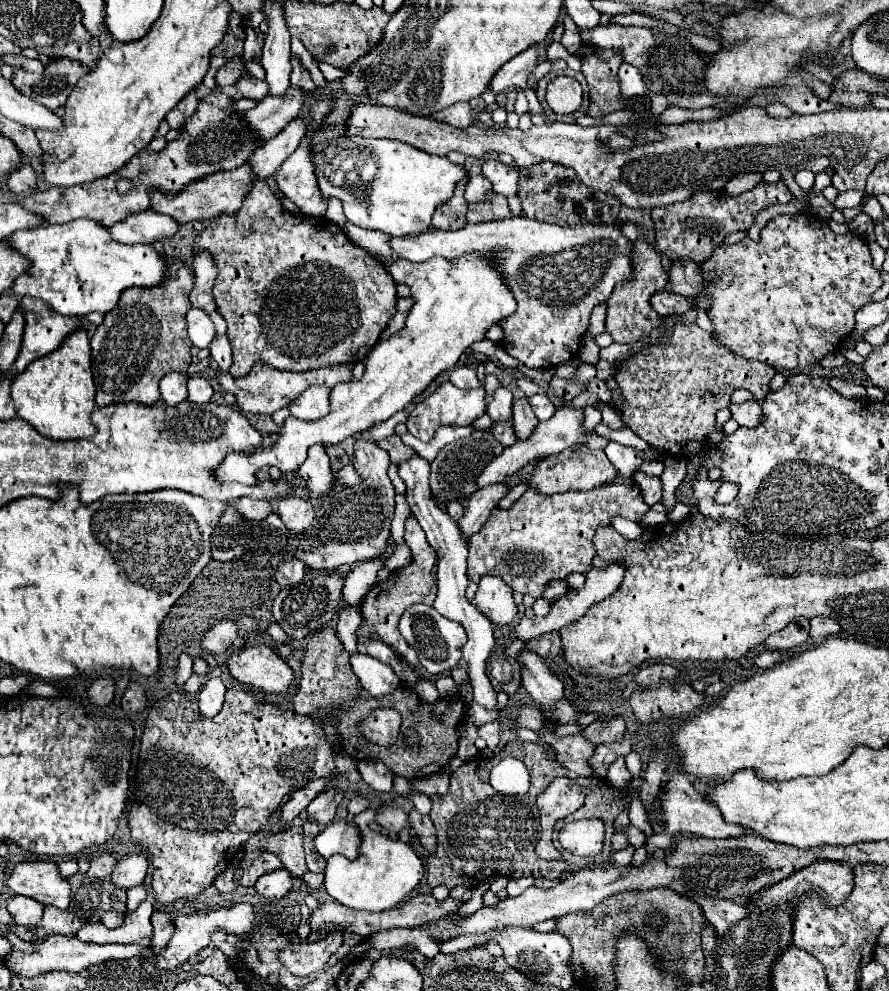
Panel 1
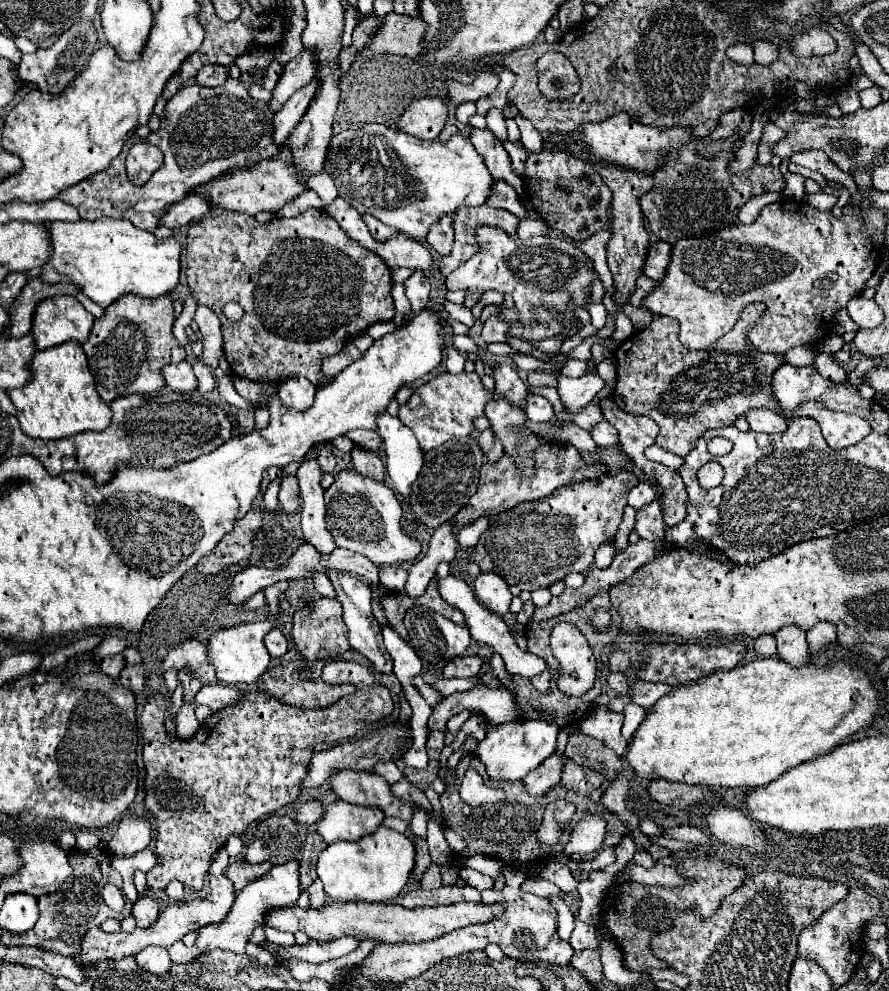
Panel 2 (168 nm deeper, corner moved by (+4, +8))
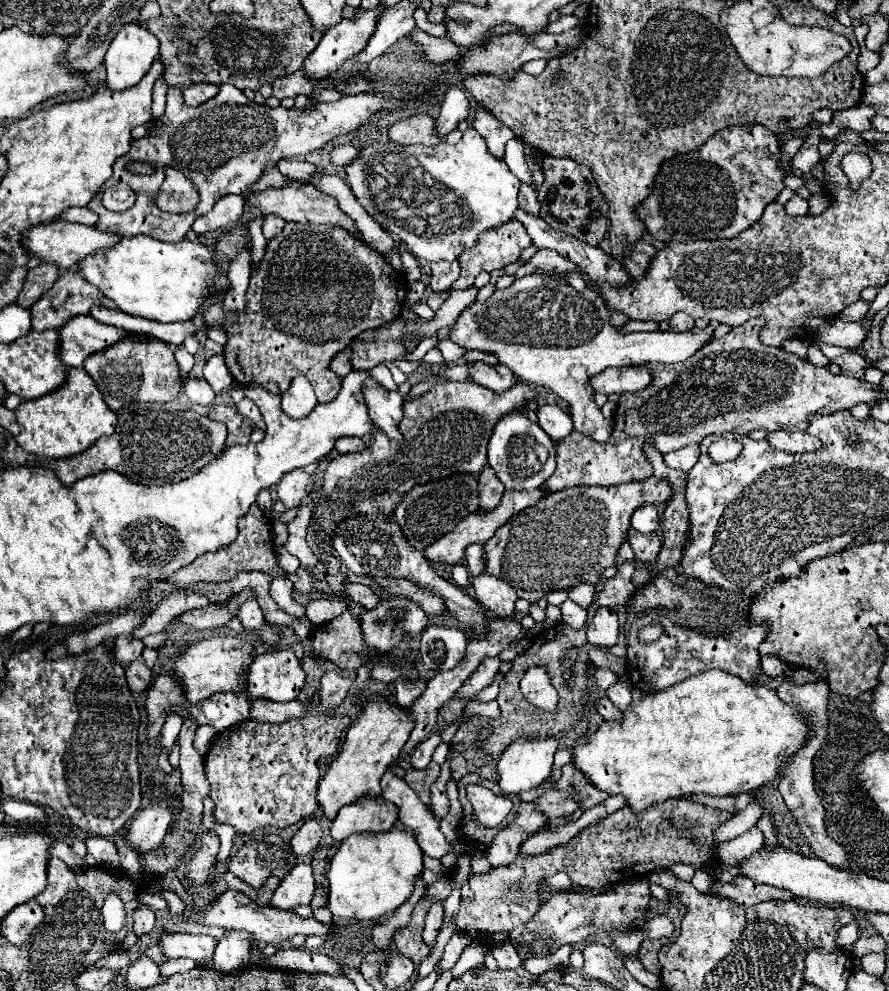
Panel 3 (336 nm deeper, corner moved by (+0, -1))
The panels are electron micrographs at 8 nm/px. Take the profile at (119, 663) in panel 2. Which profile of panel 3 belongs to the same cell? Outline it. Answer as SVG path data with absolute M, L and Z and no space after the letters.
M119 635L115 639L115 649L113 649L113 655L115 655L115 661L121 665L121 667L127 667L131 661L135 661L143 651L143 643L141 639L133 639L129 635Z

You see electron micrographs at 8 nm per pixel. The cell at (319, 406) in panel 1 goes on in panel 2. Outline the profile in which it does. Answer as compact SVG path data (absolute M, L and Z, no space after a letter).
M291 376L283 384L279 384L277 396L283 400L285 406L295 410L307 410L313 404L315 386L303 376Z

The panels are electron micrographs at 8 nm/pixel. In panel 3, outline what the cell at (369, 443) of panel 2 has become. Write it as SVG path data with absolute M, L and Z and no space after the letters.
M341 437L339 441L335 441L335 449L339 453L357 453L365 449L365 443L363 439L357 439L357 437Z

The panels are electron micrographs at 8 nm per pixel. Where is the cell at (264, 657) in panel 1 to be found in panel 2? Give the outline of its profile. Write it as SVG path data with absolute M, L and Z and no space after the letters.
M283 580L262 590L269 606L268 617L263 622L249 622L249 624L223 628L223 630L215 632L213 636L209 636L209 640L207 640L207 660L215 668L217 678L223 684L253 684L255 678L259 678L267 670L269 652L263 644L263 636L275 626L280 609L278 597L286 591L285 587L288 588L288 582Z

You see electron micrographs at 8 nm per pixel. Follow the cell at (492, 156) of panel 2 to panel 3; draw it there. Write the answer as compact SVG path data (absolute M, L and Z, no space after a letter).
M475 109L475 117L473 117L471 125L485 139L491 155L497 159L503 159L505 157L505 143L509 139L513 139L515 133L509 127L505 127L497 117L493 117L493 113L489 113L487 109Z

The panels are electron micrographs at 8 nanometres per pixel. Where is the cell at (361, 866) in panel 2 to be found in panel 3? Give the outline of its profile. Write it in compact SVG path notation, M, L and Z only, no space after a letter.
M391 829L371 837L347 837L341 841L327 871L329 879L329 911L333 917L363 921L379 919L403 905L415 885L415 877L423 871L423 853L415 837L407 831Z

